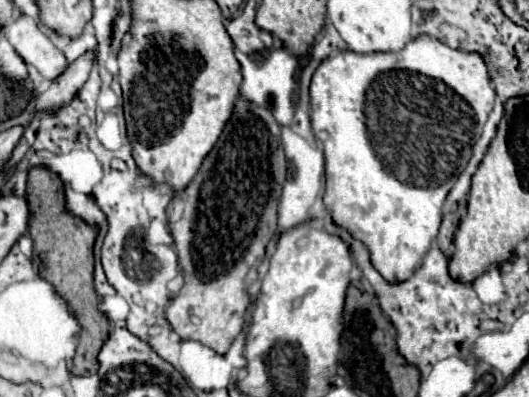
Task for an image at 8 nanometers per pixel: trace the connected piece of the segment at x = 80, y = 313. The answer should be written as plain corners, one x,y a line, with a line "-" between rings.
30,167
28,171
28,183
26,183
26,201
28,201
28,211
30,211
30,219
28,219
28,233
32,237
34,243
34,261
38,263
38,273
42,279
46,279
56,293
68,303
70,311
76,313
76,319
82,327
80,335
78,335
78,347
76,347
76,355
72,359
72,375
86,375
86,373
96,373
98,371
98,351
108,335
108,319
98,311
98,295
94,293
94,283
92,283
92,273
94,273
94,255
92,255
92,247
94,247
94,239
96,239
96,227
86,225
82,219
66,213
66,205
64,205
64,191
62,191
62,183
58,179
58,175
50,173
46,167

